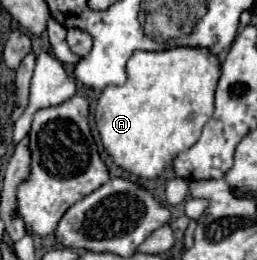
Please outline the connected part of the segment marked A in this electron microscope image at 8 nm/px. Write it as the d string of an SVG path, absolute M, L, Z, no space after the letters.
M172 47L166 51L136 51L128 61L128 81L124 85L110 85L102 91L96 105L96 125L104 143L104 149L116 165L144 177L158 177L172 157L184 149L190 149L202 127L212 117L214 89L220 79L220 59L208 47Z

